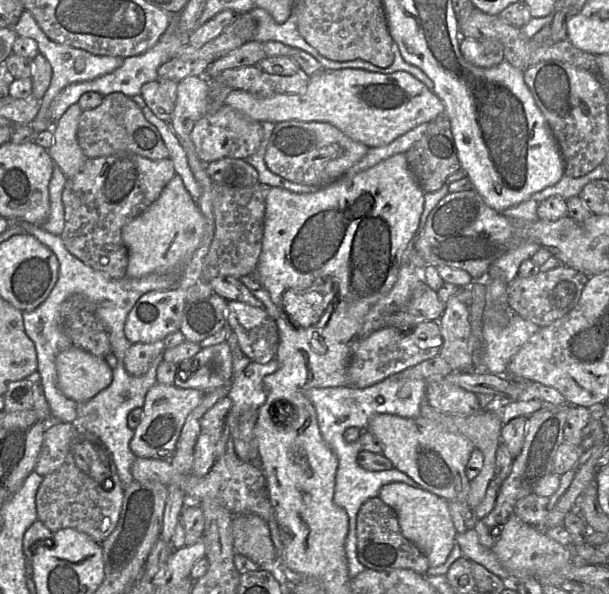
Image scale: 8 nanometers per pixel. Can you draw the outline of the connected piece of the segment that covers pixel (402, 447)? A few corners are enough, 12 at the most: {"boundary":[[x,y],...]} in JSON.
{"boundary":[[377,414],[368,429],[393,468],[467,502],[469,438],[421,416]]}

